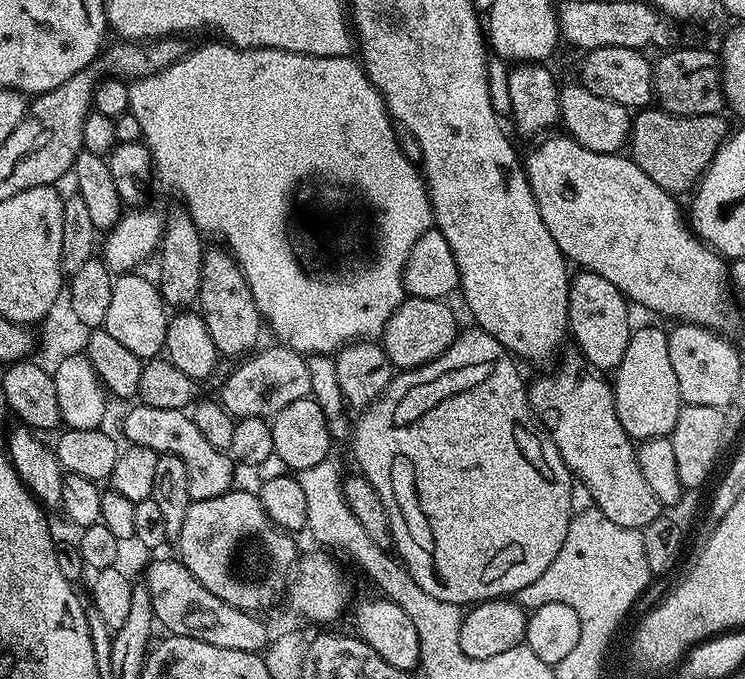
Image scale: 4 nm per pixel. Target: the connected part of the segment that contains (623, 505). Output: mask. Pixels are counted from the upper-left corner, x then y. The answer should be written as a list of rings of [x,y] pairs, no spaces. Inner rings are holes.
[[[579,351],[563,353],[564,361],[553,372],[527,385],[528,401],[548,429],[562,462],[577,481],[584,483],[591,503],[618,526],[643,529],[662,515],[662,505],[650,491],[636,457],[637,445],[618,422],[616,399],[609,381],[588,376],[589,365]]]

